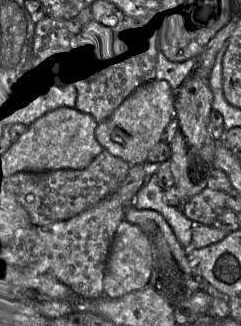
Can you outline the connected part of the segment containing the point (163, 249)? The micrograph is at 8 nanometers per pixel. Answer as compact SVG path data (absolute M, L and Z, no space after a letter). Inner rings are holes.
M129 206L125 212L125 221L138 226L146 235L150 246L149 285L172 307L191 297L203 288L203 280L191 268L187 259L187 249L181 246L172 228L164 217L154 210L138 210Z

